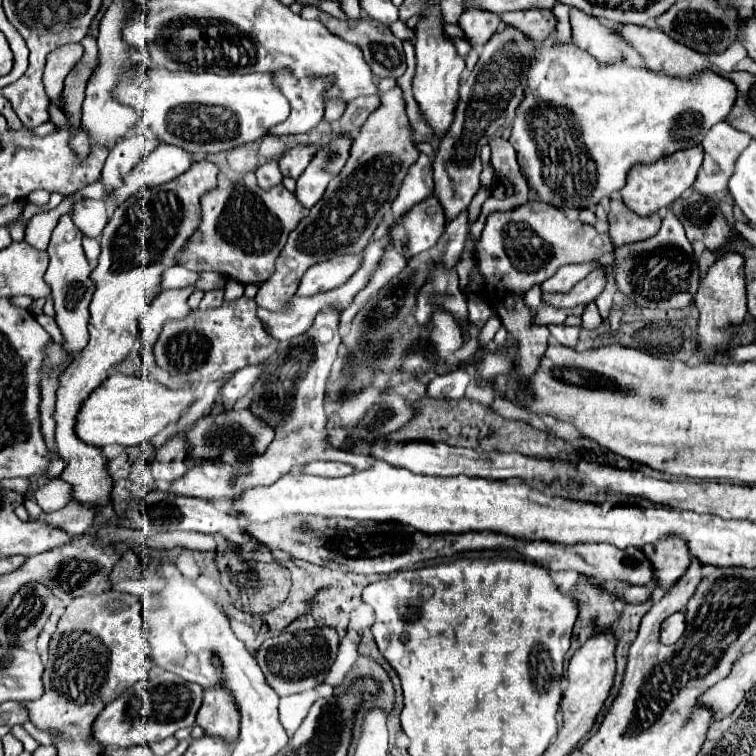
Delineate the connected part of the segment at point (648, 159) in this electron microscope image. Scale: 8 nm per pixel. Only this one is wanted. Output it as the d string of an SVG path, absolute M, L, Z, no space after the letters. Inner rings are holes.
M545 42L539 46L527 80L527 96L517 108L511 144L517 150L517 162L531 194L535 194L539 202L563 212L595 208L601 198L625 186L625 176L635 164L653 164L677 150L699 146L709 128L725 120L737 96L735 86L715 72L701 72L699 78L683 80L633 68L625 64L625 60L613 66L599 66L593 56L575 48L571 42L563 46ZM585 160L591 160L595 166L593 176L585 176Z

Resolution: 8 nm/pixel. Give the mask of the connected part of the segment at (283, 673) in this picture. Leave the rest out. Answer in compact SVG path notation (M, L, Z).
M313 628L313 630L299 630L295 634L285 632L275 638L269 638L259 646L255 654L267 678L267 684L279 696L289 696L323 684L331 664L337 658L337 650L339 650L339 634L335 628L325 628L325 632L323 628Z

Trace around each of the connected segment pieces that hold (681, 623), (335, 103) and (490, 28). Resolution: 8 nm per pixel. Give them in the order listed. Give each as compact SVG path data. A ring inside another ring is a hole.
M683 612L671 614L661 624L661 642L663 644L675 644L683 636L683 632L685 632L685 614Z
M335 98L333 100L327 100L324 119L329 123L338 120L343 116L345 108L347 108L347 102L341 102L341 100L335 100Z
M467 8L461 14L459 26L465 30L467 42L475 48L475 46L483 46L495 34L501 22L503 22L501 16L495 12L487 12L481 8Z

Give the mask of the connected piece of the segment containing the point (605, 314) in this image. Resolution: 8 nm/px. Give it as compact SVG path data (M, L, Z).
M609 274L607 288L605 288L605 290L599 294L599 298L595 300L595 304L599 304L599 312L601 312L601 318L603 318L603 320L609 320L611 306L613 306L613 294L615 294L615 280L611 280L611 274Z

